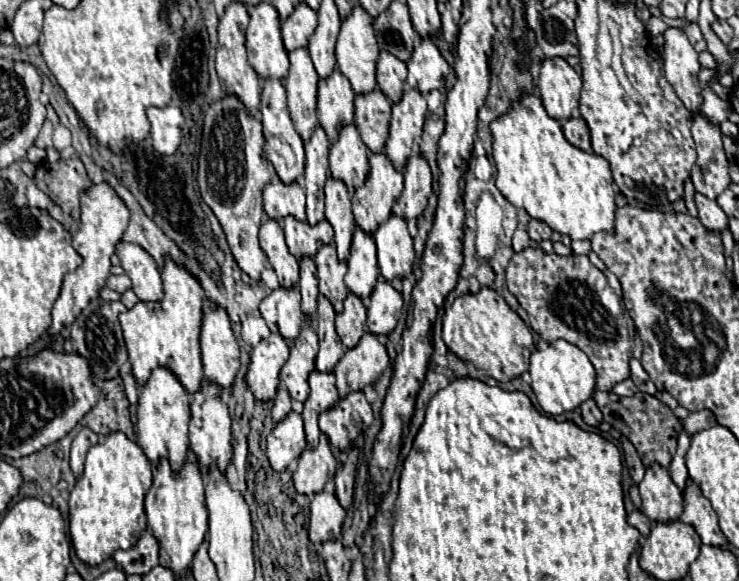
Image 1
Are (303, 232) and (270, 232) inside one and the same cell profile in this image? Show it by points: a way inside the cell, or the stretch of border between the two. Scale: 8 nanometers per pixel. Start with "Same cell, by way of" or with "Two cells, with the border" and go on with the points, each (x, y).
Two cells, with the border (281, 223), (281, 226), (284, 231), (285, 241), (287, 242), (287, 247), (289, 248), (289, 251), (298, 260), (300, 260)

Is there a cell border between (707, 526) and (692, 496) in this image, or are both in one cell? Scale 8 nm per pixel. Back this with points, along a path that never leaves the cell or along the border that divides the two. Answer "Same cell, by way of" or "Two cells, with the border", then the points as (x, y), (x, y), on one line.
Same cell, by way of (701, 511)

